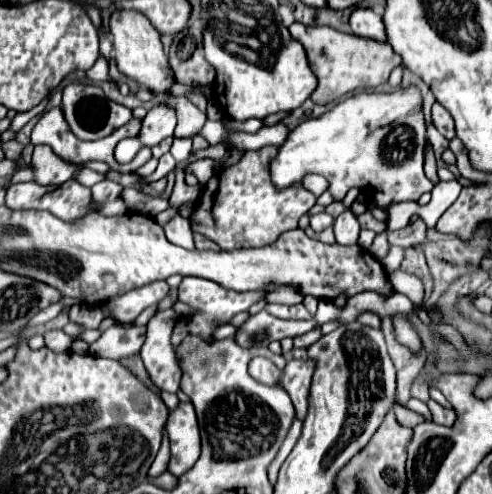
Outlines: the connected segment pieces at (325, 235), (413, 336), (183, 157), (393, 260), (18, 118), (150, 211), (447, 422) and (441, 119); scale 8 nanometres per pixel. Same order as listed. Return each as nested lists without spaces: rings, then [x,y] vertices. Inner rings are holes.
[[[333,225],[329,227],[329,229],[325,229],[325,231],[321,231],[321,233],[315,233],[315,231],[311,231],[311,229],[307,229],[305,231],[311,239],[317,239],[317,241],[323,241],[323,243],[329,243],[329,245],[333,245],[336,242]]]
[[[395,315],[395,333],[397,333],[399,343],[407,345],[411,351],[419,351],[421,339],[419,339],[417,331],[413,329],[413,325],[403,315]]]
[[[175,137],[175,139],[173,139],[173,145],[171,145],[171,155],[175,157],[177,163],[187,161],[189,155],[191,155],[191,139],[189,139],[189,137],[185,137],[185,139]]]
[[[391,247],[389,255],[383,259],[385,271],[387,271],[387,273],[393,273],[393,271],[399,267],[399,263],[401,263],[401,259],[399,259],[399,253],[397,253],[397,247]]]
[[[48,98],[44,99],[39,105],[37,105],[36,107],[34,107],[28,112],[17,113],[11,121],[9,130],[14,131],[14,132],[19,131],[33,117],[42,114],[42,112],[44,112],[45,110],[47,103],[48,103]]]
[[[135,191],[135,195],[123,195],[123,201],[127,203],[127,207],[131,211],[145,213],[149,217],[155,217],[159,211],[169,207],[169,203],[165,199],[151,197],[151,195],[145,195],[145,193],[139,193],[139,191]]]
[[[429,399],[427,405],[429,405],[429,411],[431,411],[431,419],[433,419],[435,423],[445,425],[445,427],[451,427],[451,425],[455,423],[455,411],[453,411],[453,409],[447,409],[447,407],[439,405],[439,403],[433,401],[433,399]]]
[[[433,103],[433,125],[437,127],[437,131],[447,137],[453,139],[455,137],[455,125],[453,125],[453,117],[447,113],[447,109],[439,103]]]

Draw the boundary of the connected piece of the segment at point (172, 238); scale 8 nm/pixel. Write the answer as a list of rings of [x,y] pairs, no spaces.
[[[175,215],[163,229],[165,229],[165,237],[167,237],[169,243],[179,245],[179,247],[183,247],[183,249],[195,249],[193,231],[191,231],[189,219]]]

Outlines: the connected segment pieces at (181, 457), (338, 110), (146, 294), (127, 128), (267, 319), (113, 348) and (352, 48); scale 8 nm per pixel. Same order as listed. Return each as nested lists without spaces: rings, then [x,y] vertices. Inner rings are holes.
[[[179,403],[179,407],[169,413],[167,433],[171,441],[169,471],[179,477],[187,473],[201,455],[201,437],[191,403]]]
[[[419,89],[359,93],[341,101],[325,115],[307,119],[289,131],[285,143],[269,163],[269,175],[279,191],[291,185],[303,185],[307,175],[321,175],[327,179],[327,191],[335,201],[341,201],[351,187],[357,187],[387,215],[389,205],[417,201],[433,189],[433,183],[423,171],[425,145],[427,131]]]
[[[161,281],[159,285],[161,287],[137,287],[121,297],[109,299],[105,305],[113,311],[113,319],[131,323],[143,309],[161,303],[169,295],[169,285],[165,281]]]
[[[53,107],[51,111],[43,113],[41,119],[37,121],[37,125],[33,127],[31,143],[33,143],[33,145],[49,145],[63,161],[67,161],[67,163],[71,163],[71,165],[81,165],[81,163],[87,163],[87,161],[103,161],[103,163],[107,163],[111,169],[115,169],[115,171],[119,171],[119,173],[133,173],[133,171],[137,171],[141,165],[145,165],[145,163],[153,157],[153,155],[151,155],[151,149],[143,149],[141,153],[137,153],[137,157],[135,157],[131,163],[125,163],[125,165],[121,165],[121,163],[115,161],[113,149],[115,149],[115,145],[117,145],[121,139],[137,135],[139,129],[141,129],[141,119],[131,119],[127,125],[123,125],[121,129],[115,129],[115,133],[111,133],[111,135],[105,137],[105,139],[99,139],[99,141],[81,141],[81,139],[77,139],[77,137],[71,133],[71,129],[69,129],[69,125],[67,125],[67,121],[65,121],[65,117],[63,117],[63,111],[61,111],[59,107]]]
[[[259,311],[257,315],[251,315],[237,331],[235,339],[243,347],[253,345],[269,345],[271,341],[281,341],[283,337],[295,337],[303,335],[317,327],[317,321],[311,320],[287,320],[277,319],[269,315],[267,311]]]
[[[109,327],[103,335],[89,345],[89,353],[97,357],[111,357],[121,359],[127,355],[139,353],[145,341],[145,327]]]
[[[303,23],[289,25],[289,33],[297,39],[305,51],[313,73],[319,77],[319,85],[311,97],[317,105],[329,105],[355,89],[369,89],[383,85],[389,73],[401,65],[401,57],[393,51],[389,43],[377,43],[373,39],[363,39],[351,33],[341,33],[331,27],[307,27]]]

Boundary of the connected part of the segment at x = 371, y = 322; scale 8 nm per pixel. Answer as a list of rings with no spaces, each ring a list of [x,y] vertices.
[[[363,311],[363,313],[357,317],[357,321],[363,323],[363,325],[369,325],[369,327],[373,327],[373,329],[379,329],[379,327],[381,327],[381,317],[377,317],[377,313],[373,313],[373,311]]]

